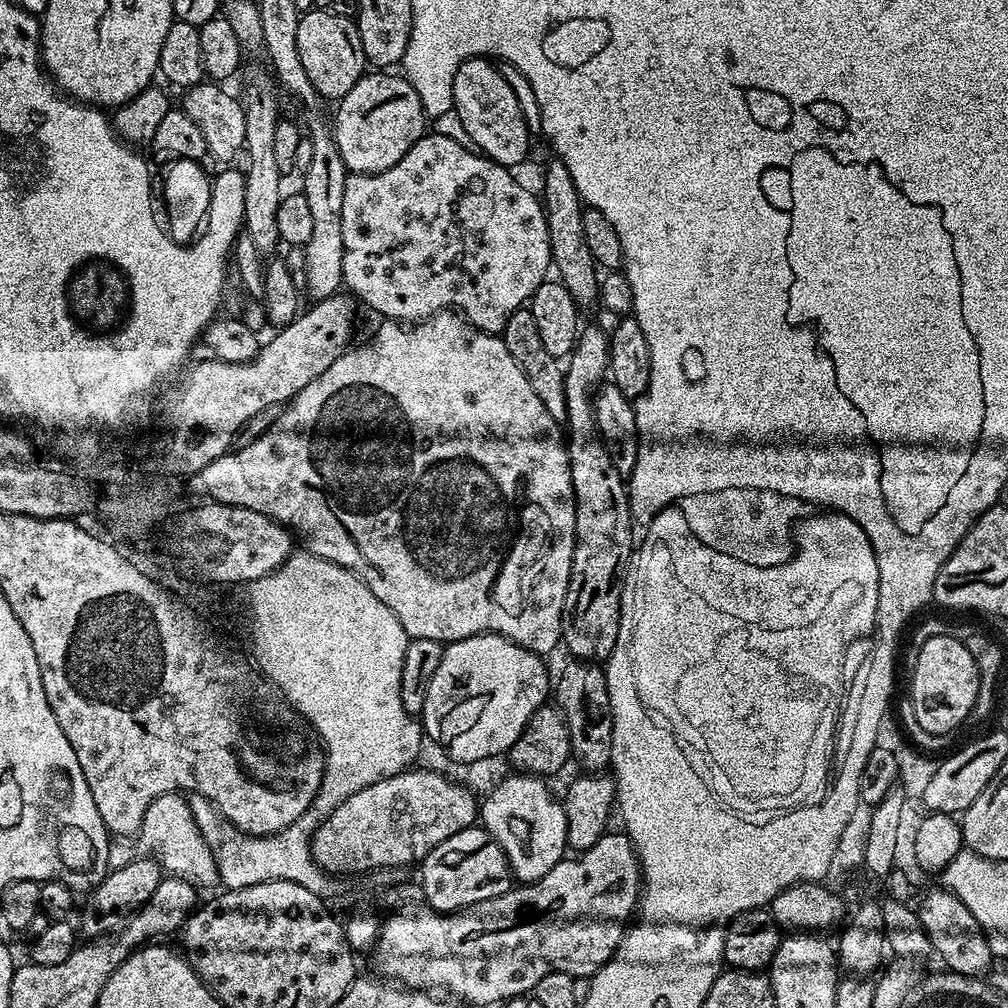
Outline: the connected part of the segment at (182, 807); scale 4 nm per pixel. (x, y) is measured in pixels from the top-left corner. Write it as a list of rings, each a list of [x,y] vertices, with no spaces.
[[[167,792],[158,798],[154,798],[154,802],[150,802],[139,835],[148,839],[150,851],[157,852],[157,854],[152,854],[157,857],[168,856],[167,871],[169,873],[181,876],[184,880],[189,880],[198,890],[212,888],[221,883],[214,856],[207,848],[202,832],[198,830],[198,823],[195,822],[185,797],[180,792]]]

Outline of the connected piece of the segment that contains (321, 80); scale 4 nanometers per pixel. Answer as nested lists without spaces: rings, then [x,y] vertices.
[[[319,10],[303,13],[298,22],[298,58],[302,58],[302,67],[310,77],[317,97],[324,99],[325,96],[331,102],[339,102],[346,94],[350,94],[350,90],[354,90],[356,83],[366,74],[362,38],[358,34],[356,21],[351,16],[339,16]]]

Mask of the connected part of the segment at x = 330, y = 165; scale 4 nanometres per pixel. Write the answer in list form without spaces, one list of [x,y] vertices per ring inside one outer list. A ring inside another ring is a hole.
[[[312,120],[306,124],[306,135],[312,139],[314,154],[310,166],[302,174],[302,191],[312,211],[314,227],[310,242],[302,245],[305,254],[306,296],[309,301],[325,300],[341,291],[342,274],[342,194],[346,191],[346,178],[349,171],[342,162],[342,154],[334,139],[333,129],[324,120]]]

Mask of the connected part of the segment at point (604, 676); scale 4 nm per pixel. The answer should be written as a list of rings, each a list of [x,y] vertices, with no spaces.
[[[591,660],[567,661],[569,664],[554,680],[554,704],[559,708],[570,734],[572,760],[580,763],[585,773],[600,774],[611,765],[614,742],[614,718],[608,693],[608,674],[599,663]]]

